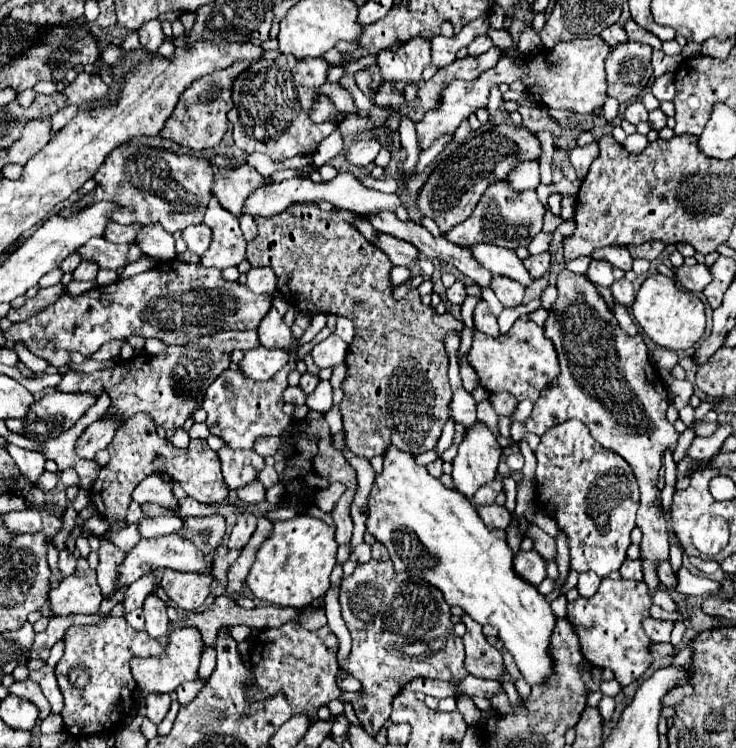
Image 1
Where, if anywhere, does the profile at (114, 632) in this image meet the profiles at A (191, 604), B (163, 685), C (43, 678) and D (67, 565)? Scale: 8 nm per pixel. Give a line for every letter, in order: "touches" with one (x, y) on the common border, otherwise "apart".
A: apart
B: touches (141, 656)
C: touches (58, 690)
D: apart

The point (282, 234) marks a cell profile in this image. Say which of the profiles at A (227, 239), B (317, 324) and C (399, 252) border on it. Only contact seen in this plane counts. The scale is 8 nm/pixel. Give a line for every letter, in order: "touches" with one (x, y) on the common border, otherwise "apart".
A: touches (245, 251)
B: touches (318, 313)
C: touches (383, 252)

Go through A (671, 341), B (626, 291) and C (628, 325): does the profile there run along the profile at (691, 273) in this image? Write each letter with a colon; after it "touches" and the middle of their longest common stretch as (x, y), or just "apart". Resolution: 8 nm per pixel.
A: touches (682, 287)
B: apart
C: apart

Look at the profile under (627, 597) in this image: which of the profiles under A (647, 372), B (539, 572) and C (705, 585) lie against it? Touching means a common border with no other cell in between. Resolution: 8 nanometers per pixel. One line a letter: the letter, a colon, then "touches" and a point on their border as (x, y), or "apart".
A: touches (647, 586)
B: apart
C: apart

